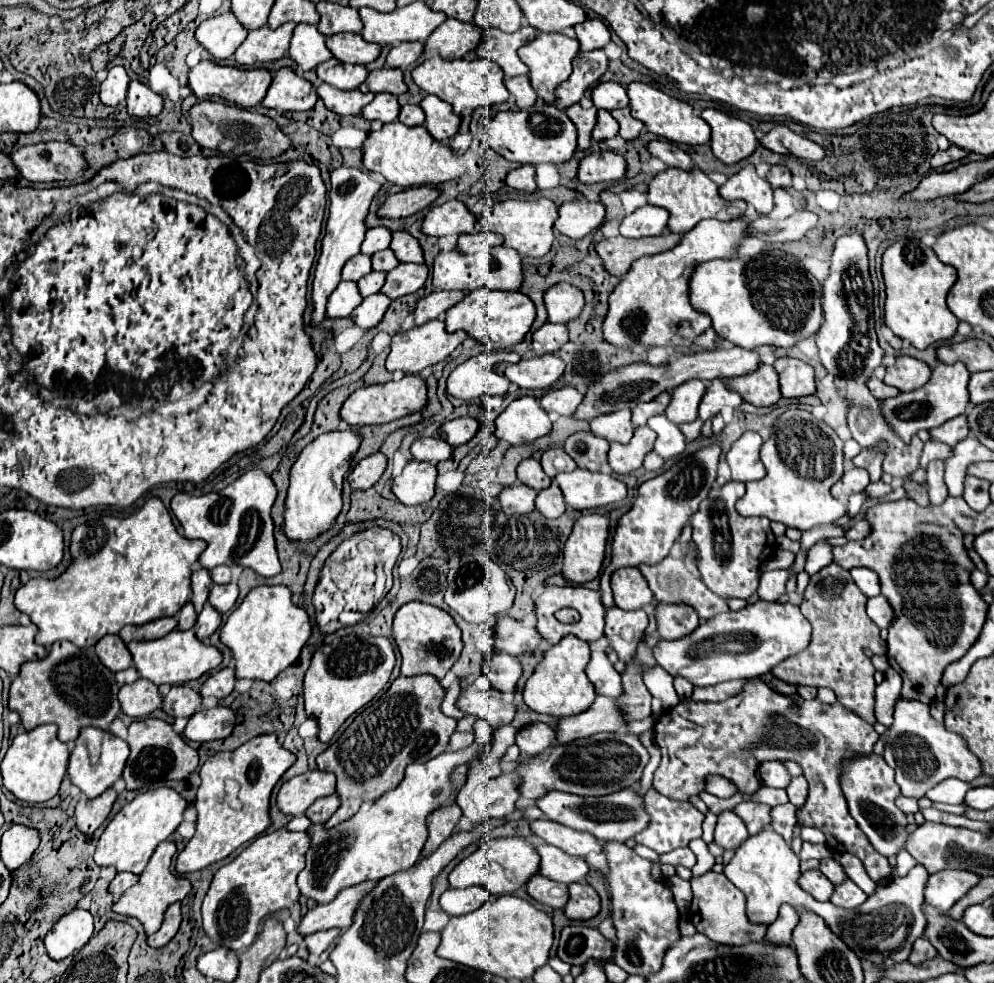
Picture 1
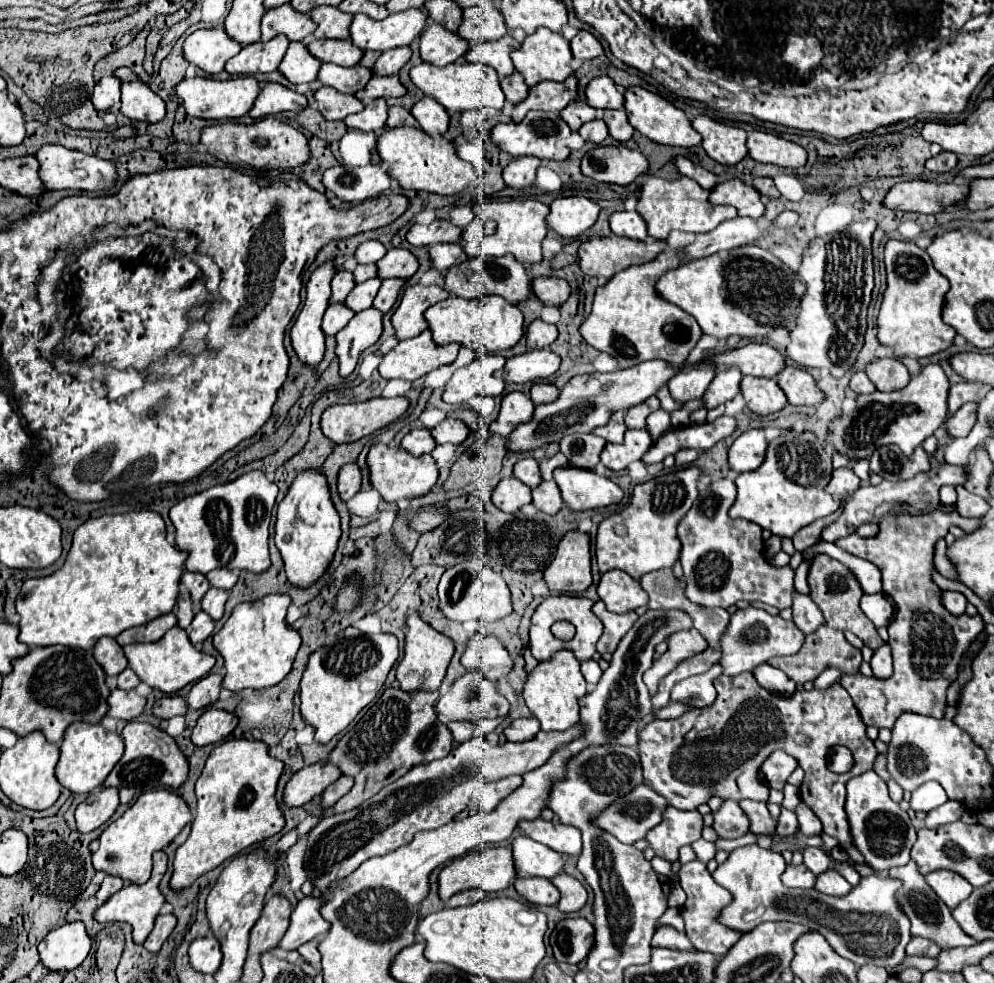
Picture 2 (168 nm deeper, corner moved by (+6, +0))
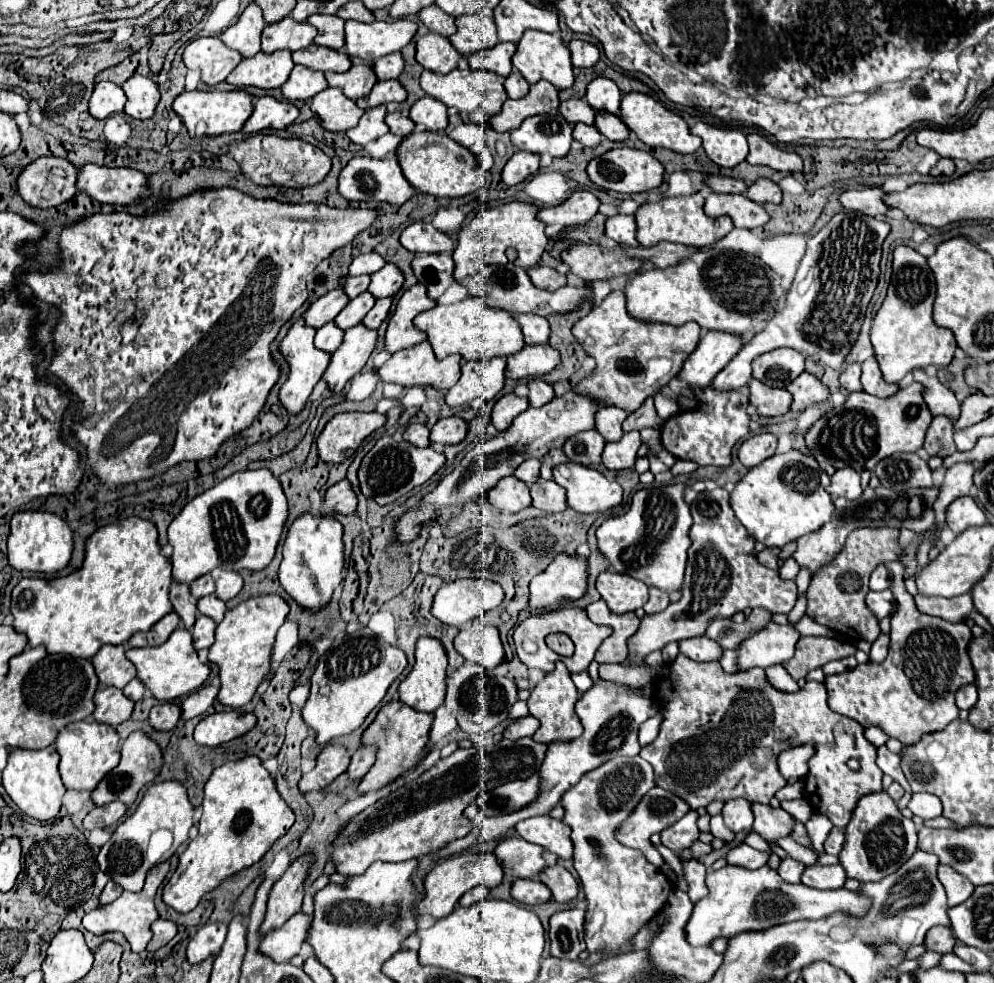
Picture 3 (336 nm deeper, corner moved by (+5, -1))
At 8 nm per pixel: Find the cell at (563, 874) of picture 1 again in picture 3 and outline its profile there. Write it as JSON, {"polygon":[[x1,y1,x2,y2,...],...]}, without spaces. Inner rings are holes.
{"polygon":[[519,835,501,839,493,851,499,865,503,867,503,873,511,875,515,879,517,877,523,877,523,879,537,877,541,873,541,869,545,867,541,853,543,853,543,849,539,845,533,845]]}

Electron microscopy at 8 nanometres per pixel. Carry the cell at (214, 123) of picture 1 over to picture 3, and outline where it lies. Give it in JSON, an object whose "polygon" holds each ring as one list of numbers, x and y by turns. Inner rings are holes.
{"polygon":[[253,135,247,141,241,141,237,145,231,145,229,155,241,165,243,173,257,185,269,187,293,187,293,189,305,189,315,187,331,171,331,157,325,155,319,147,305,143,301,139,281,139,277,135]]}

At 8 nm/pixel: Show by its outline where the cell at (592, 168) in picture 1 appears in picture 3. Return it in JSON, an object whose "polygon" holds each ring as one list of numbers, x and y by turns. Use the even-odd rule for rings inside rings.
{"polygon":[[613,149,613,151,607,151,601,157,595,157,589,163,587,173,589,173,589,179,605,191,633,195,633,193,643,193,643,191,649,191,649,189,657,189,663,183,665,167,651,153,637,151,637,149]]}

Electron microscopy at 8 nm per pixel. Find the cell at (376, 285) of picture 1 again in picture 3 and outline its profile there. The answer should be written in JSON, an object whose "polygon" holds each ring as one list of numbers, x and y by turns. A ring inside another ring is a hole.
{"polygon":[[369,291,361,293,359,297,351,299,351,301,347,303,347,307,335,317,335,325,337,325,339,329,343,329,343,331,345,331,345,329,351,329,351,327,355,327,355,325,359,325,373,305,375,305,373,295,371,295]]}

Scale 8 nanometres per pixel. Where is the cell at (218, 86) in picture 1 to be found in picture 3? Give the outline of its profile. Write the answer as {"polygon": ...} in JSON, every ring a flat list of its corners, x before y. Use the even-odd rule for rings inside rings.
{"polygon":[[243,89,235,91,185,91,173,101,173,111,181,117,191,137,217,137,223,133,237,133,253,113,251,95]]}

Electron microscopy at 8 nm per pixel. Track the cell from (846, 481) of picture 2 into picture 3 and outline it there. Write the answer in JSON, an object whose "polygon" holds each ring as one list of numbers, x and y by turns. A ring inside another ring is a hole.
{"polygon":[[839,469,831,477,831,485,827,487,827,493,831,497,845,497,845,499,859,499,863,489,861,489,861,477,855,469]]}

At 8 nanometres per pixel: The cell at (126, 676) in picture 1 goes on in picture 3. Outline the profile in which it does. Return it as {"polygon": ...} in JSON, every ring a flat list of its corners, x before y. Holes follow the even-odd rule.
{"polygon":[[133,679,133,681,129,681,129,683,123,687,123,693,125,693,125,697,129,697,131,701,139,701,139,699,143,697,143,693,145,693,145,685,143,685,139,679]]}

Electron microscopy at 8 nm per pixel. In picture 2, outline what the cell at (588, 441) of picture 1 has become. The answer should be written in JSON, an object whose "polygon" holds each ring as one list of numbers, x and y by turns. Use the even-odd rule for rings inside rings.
{"polygon":[[570,434,560,440,560,452,576,468,592,470,600,462,600,454,606,440,594,434]]}

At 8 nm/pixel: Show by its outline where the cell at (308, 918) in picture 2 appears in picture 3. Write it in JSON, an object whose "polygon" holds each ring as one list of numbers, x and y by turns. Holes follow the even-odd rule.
{"polygon":[[295,913,283,927,271,929,261,937,259,953,271,957,275,963,289,961,295,957,307,937,307,929,311,925,311,915]]}

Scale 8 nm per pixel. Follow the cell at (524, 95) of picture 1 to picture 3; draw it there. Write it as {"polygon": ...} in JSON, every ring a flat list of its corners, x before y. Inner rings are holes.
{"polygon":[[517,69,511,71,511,75,503,81,503,85,505,85,505,91,511,99,521,99,529,91,529,83,523,79,523,75]]}

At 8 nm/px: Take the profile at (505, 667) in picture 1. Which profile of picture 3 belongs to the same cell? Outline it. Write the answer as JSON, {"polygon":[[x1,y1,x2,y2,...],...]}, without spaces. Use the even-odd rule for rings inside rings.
{"polygon":[[477,619,471,627,461,629,453,639,453,645,465,661,479,663,485,669,495,669,505,659,499,629,485,619]]}

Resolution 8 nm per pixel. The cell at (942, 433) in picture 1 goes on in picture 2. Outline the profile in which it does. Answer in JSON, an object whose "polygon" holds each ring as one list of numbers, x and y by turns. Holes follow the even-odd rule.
{"polygon":[[964,404,958,412,954,412,954,416,948,416,944,420,946,424,946,432,952,438,962,438,968,436,968,432,972,430,972,426,976,424,976,404]]}

